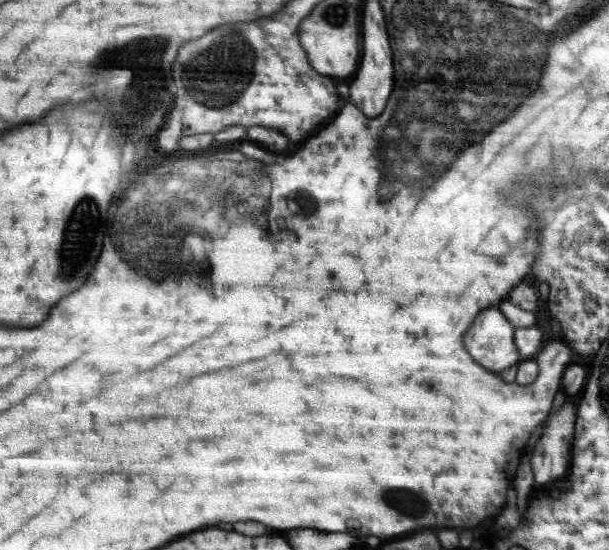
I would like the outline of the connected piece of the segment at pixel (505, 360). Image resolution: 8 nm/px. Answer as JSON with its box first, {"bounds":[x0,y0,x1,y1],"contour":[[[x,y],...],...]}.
{"bounds":[467,309,519,371],"contour":[[[485,309],[467,331],[467,349],[475,361],[483,361],[487,369],[503,371],[519,361],[518,347],[513,343],[513,324],[499,309]]]}

